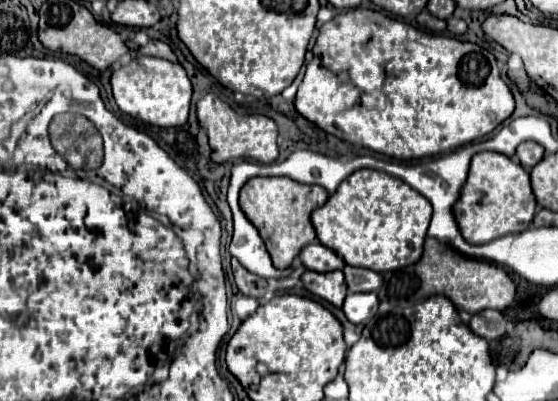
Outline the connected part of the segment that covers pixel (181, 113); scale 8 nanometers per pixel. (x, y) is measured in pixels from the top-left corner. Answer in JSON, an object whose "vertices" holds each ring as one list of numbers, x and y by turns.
{"vertices":[[137,56,129,64,113,70,111,86,117,106,137,120,163,128,183,126,187,122,191,104,191,80,187,78,187,72,181,64,153,56]]}

